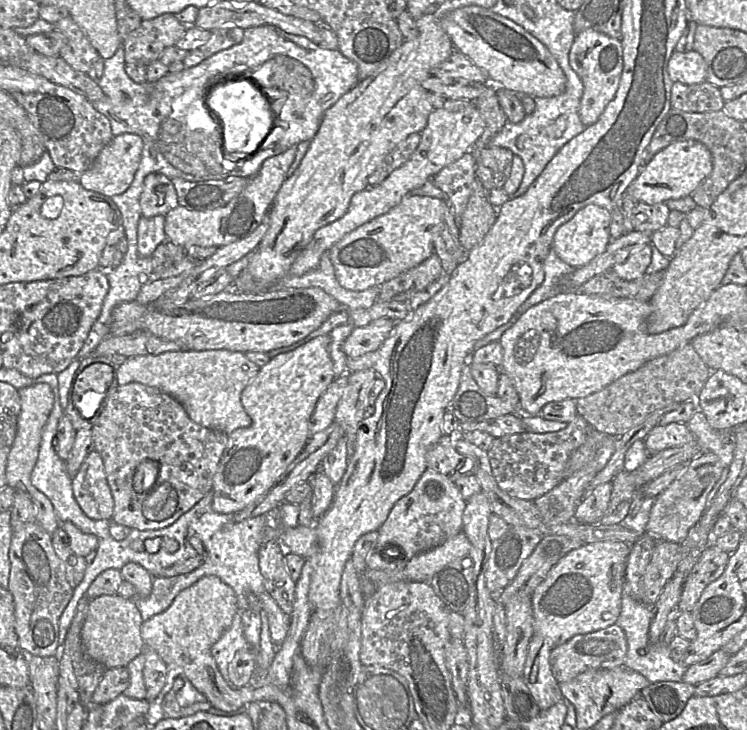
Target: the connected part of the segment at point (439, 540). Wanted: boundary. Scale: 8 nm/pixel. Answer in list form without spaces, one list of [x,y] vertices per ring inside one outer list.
[[[426,470],[410,493],[400,498],[378,530],[375,549],[383,552],[386,547],[396,550],[396,560],[402,551],[409,551],[408,560],[415,555],[442,545],[463,531],[463,512],[467,501],[454,481],[446,475]]]

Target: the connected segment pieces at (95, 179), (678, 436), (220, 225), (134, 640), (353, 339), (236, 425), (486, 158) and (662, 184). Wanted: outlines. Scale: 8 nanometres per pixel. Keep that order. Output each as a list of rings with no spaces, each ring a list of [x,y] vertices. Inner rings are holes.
[[[123,134],[101,150],[93,164],[79,175],[78,182],[89,191],[106,197],[124,193],[139,167],[143,141],[136,134]]]
[[[673,422],[655,426],[643,440],[647,451],[654,455],[662,450],[682,446],[695,439],[685,423]]]
[[[297,146],[288,148],[285,152],[268,158],[262,164],[245,189],[229,204],[214,210],[195,211],[178,206],[165,215],[164,231],[167,241],[175,245],[187,246],[226,246],[250,235],[267,216],[275,197],[295,159]]]
[[[103,595],[90,600],[87,615],[81,631],[84,651],[93,660],[107,669],[126,667],[145,645],[141,637],[143,620],[133,598],[121,595]]]
[[[379,318],[363,327],[354,327],[343,344],[343,351],[350,359],[374,352],[384,343],[394,330],[395,323],[387,318]]]
[[[180,350],[129,357],[114,370],[114,377],[118,386],[137,382],[172,396],[183,405],[193,422],[229,435],[252,422],[241,404],[241,393],[259,369],[242,352]]]
[[[497,146],[486,147],[478,153],[475,174],[487,191],[503,187],[514,156],[511,150]]]
[[[696,140],[674,142],[657,152],[644,166],[626,189],[624,197],[648,205],[665,203],[670,199],[690,196],[711,174],[712,155],[705,145]]]

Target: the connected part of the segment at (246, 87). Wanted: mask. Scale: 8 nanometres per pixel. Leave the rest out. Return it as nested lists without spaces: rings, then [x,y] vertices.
[[[250,77],[221,83],[211,94],[209,104],[224,122],[224,147],[232,154],[255,153],[273,127],[274,115],[268,96],[264,94],[260,84]]]

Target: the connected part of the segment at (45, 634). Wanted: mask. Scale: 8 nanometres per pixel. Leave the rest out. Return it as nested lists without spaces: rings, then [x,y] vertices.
[[[36,521],[15,528],[9,560],[10,576],[6,588],[13,596],[15,632],[20,648],[25,654],[54,656],[60,645],[59,620],[75,590],[67,580],[67,563],[56,554],[52,536]]]

